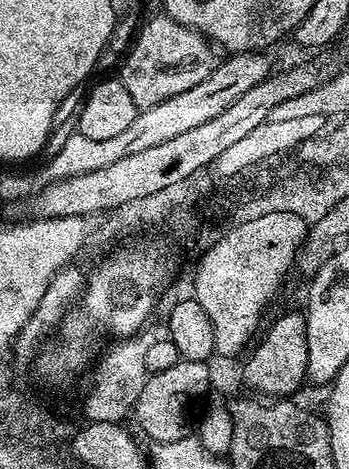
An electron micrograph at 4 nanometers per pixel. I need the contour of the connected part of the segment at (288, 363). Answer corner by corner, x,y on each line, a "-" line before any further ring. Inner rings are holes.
304,312
285,313
282,317
277,317
264,330
263,336
252,346
253,354
240,366
243,371
243,382
246,386
250,385
252,392
257,395
272,395
277,399
289,399
294,396
293,392
300,387
301,384
306,384
307,378
307,327
305,326

